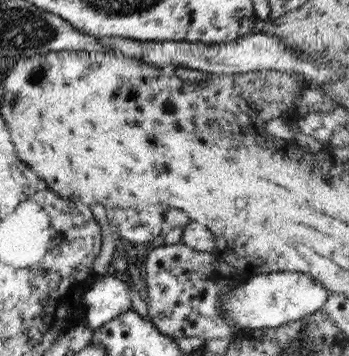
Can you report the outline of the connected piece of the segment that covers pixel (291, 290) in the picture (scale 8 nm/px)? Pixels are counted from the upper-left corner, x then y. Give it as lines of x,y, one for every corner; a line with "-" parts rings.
273,272
250,277
222,300
222,314
229,325
241,331
274,328
318,312
329,292
312,277
297,272

